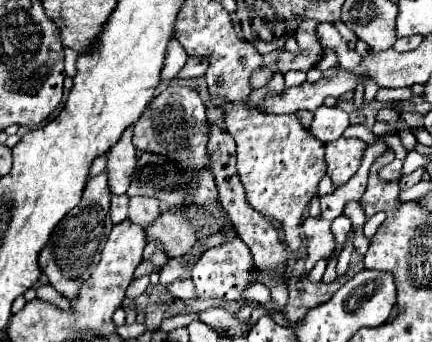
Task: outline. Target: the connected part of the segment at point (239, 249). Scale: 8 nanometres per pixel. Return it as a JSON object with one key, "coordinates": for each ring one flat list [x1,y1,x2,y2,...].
{"coordinates":[[240,237,232,239,230,243,218,245,206,251,200,261,192,269,192,281,196,287,196,299,224,299,224,301,244,301,244,291,258,281,256,265,252,253,242,243]]}

